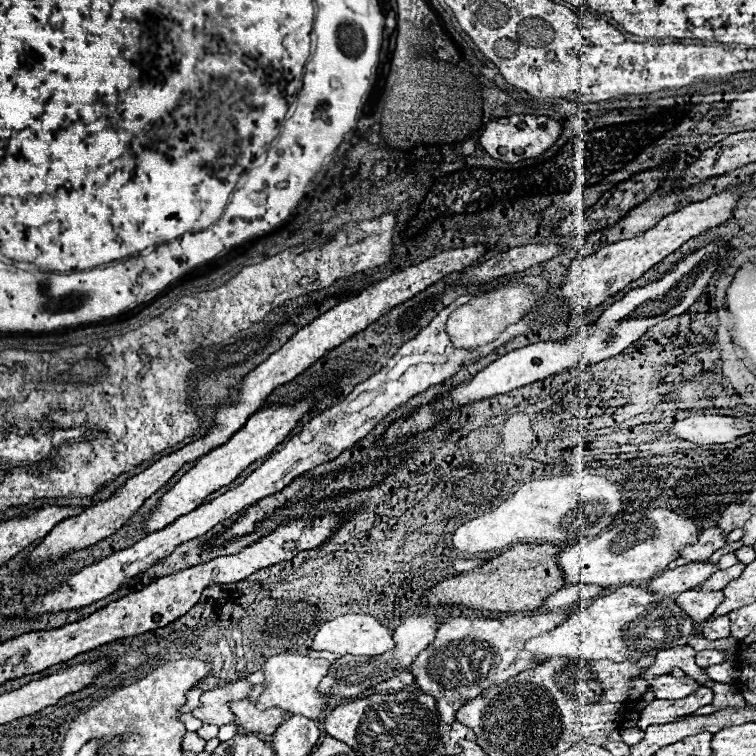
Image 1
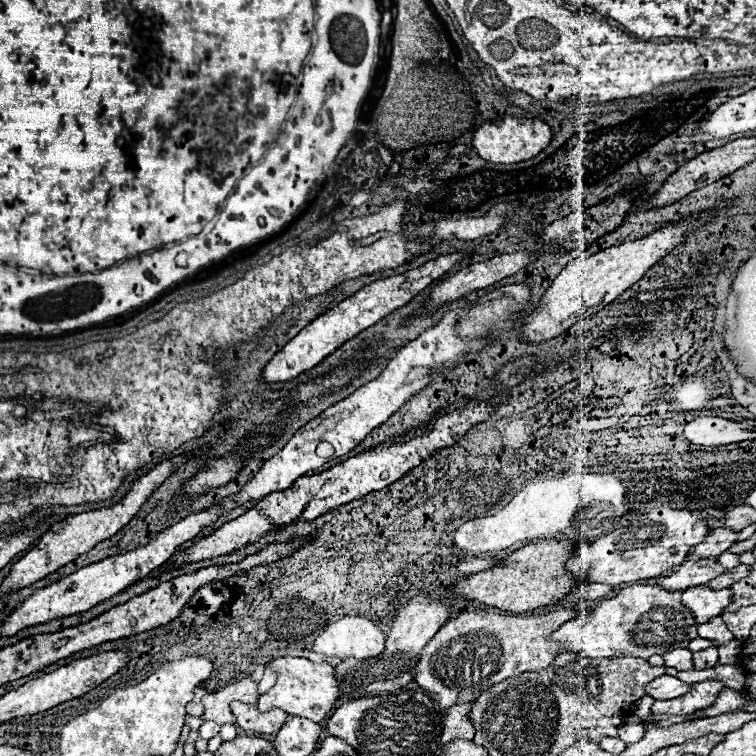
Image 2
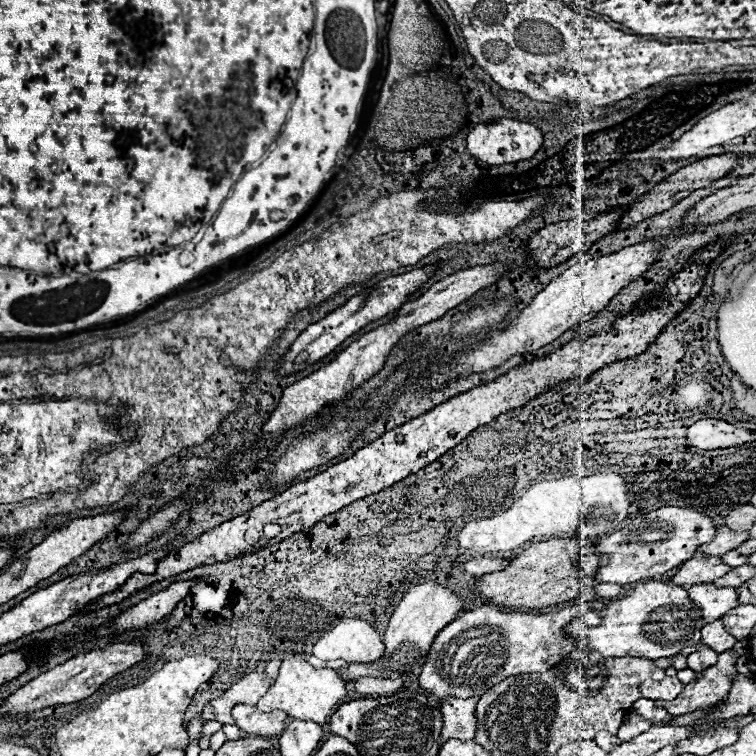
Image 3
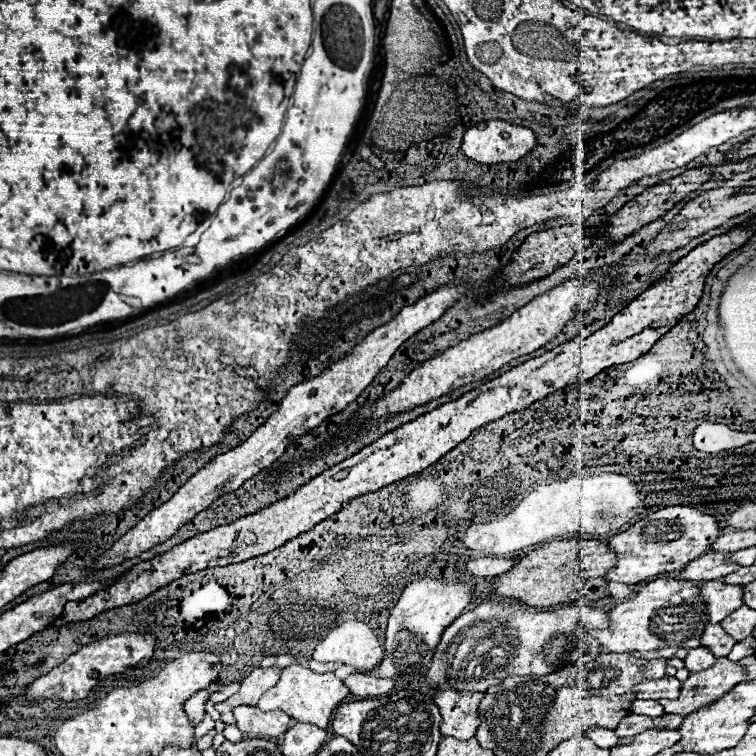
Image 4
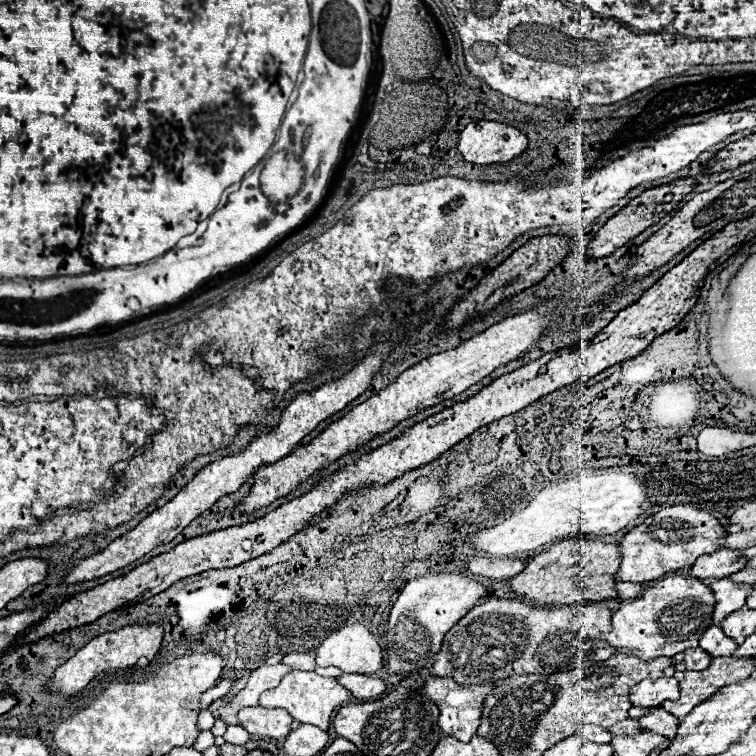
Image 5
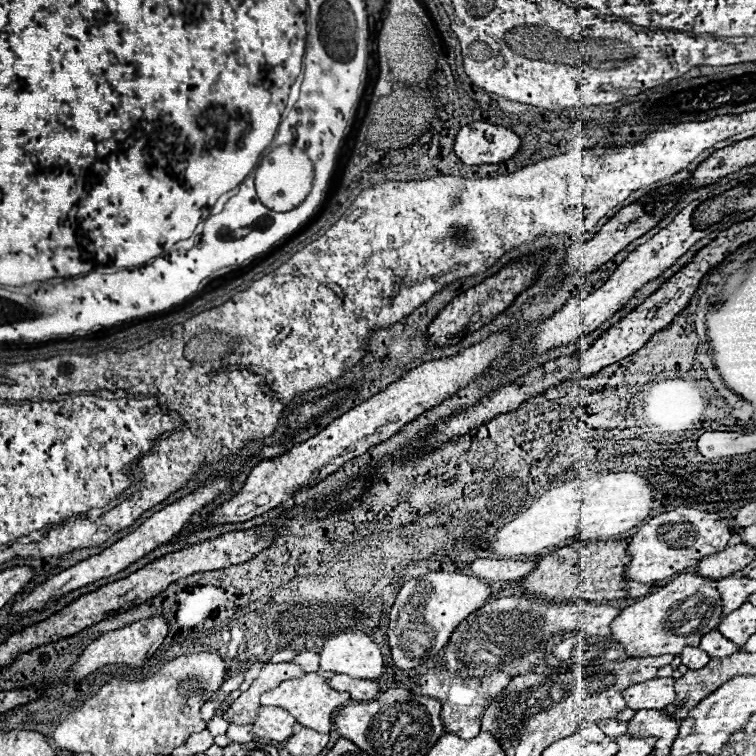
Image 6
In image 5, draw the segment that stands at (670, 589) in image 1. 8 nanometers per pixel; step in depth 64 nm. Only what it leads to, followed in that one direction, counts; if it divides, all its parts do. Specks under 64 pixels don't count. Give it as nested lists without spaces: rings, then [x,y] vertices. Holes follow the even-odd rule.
[[[720,548],[712,554],[700,556],[688,570],[688,576],[700,580],[718,580],[728,578],[730,574],[742,570],[746,566],[746,558],[740,556],[740,550]]]

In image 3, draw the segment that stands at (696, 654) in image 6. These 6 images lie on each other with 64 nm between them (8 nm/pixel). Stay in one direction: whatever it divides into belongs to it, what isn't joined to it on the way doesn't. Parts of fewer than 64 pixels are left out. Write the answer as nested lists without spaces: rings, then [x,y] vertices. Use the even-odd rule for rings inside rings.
[[[704,646],[704,648],[700,648],[700,650],[696,650],[696,652],[692,652],[688,656],[688,666],[692,670],[700,672],[700,670],[706,670],[708,666],[716,664],[716,660],[718,660],[718,652],[712,650],[712,648],[708,648],[708,646]]]

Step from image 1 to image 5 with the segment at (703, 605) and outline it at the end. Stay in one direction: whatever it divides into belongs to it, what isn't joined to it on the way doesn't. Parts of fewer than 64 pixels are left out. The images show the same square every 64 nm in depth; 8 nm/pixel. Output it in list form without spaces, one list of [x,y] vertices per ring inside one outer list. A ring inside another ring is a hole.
[[[720,578],[720,582],[712,582],[710,590],[716,598],[714,604],[714,622],[722,622],[728,614],[734,610],[740,610],[740,606],[746,604],[746,596],[752,590],[752,584],[740,584],[732,582],[730,578]]]

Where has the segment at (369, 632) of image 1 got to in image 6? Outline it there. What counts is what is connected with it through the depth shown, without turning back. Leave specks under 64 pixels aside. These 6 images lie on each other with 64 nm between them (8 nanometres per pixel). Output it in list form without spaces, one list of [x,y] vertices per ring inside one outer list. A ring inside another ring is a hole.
[[[348,630],[330,638],[320,652],[320,668],[352,678],[376,680],[384,672],[380,646],[360,630]]]

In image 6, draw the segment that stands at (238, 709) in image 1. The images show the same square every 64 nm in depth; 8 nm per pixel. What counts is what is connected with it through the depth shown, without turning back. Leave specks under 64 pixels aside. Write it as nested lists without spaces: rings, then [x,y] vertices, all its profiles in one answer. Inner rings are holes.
[[[258,708],[256,718],[252,720],[252,732],[258,738],[272,742],[286,742],[294,734],[296,720],[284,708]]]

